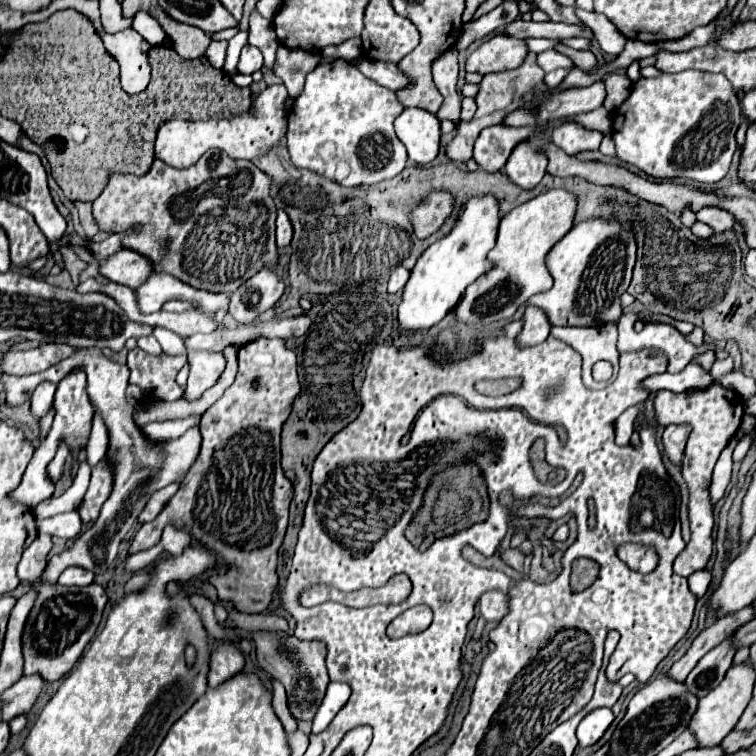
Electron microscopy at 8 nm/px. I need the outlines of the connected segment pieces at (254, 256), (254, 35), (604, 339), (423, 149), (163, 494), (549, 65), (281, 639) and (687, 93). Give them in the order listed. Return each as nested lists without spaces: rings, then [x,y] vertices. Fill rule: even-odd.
[[[212,148],[190,168],[178,170],[162,160],[154,160],[150,172],[142,178],[130,174],[110,176],[106,188],[92,204],[92,214],[100,232],[126,232],[122,248],[146,256],[156,274],[170,274],[208,292],[232,292],[262,266],[278,264],[274,240],[276,208],[268,190],[270,178],[250,160],[232,160],[222,150]],[[202,200],[214,208],[204,216]]]
[[[254,10],[250,14],[250,24],[248,24],[248,42],[252,46],[256,46],[262,56],[264,56],[264,64],[270,68],[274,66],[274,56],[276,56],[276,48],[278,48],[278,38],[272,30],[272,22],[262,18],[258,14],[258,10]]]
[[[604,324],[594,328],[552,328],[552,336],[570,344],[582,358],[582,376],[588,388],[606,388],[608,382],[596,382],[592,378],[592,366],[598,360],[606,360],[618,372],[618,350],[616,350],[616,324]]]
[[[406,108],[394,120],[396,136],[404,142],[410,162],[424,166],[438,156],[440,122],[436,114],[422,108]]]
[[[172,483],[160,490],[158,492],[154,492],[154,496],[150,496],[150,500],[148,500],[148,506],[140,512],[140,516],[138,516],[138,522],[140,524],[144,524],[144,522],[150,522],[150,520],[154,520],[154,516],[164,508],[167,504],[168,500],[176,494],[180,485],[178,483]]]
[[[546,50],[546,52],[538,54],[536,62],[544,72],[552,72],[552,70],[558,70],[558,68],[566,68],[566,70],[574,68],[574,62],[568,56],[554,52],[554,50]]]
[[[258,632],[252,636],[256,644],[258,664],[268,670],[274,678],[278,678],[288,694],[288,708],[290,714],[298,722],[310,722],[316,716],[318,706],[322,704],[322,698],[326,694],[328,686],[328,672],[326,672],[326,646],[318,642],[300,642],[294,636],[288,634],[276,634],[276,632]]]
[[[686,70],[680,74],[640,78],[632,86],[630,96],[624,100],[624,104],[612,112],[612,140],[616,146],[616,158],[636,166],[640,172],[652,178],[690,178],[702,184],[716,184],[728,172],[732,154],[736,150],[734,136],[740,120],[740,100],[736,98],[726,76]]]

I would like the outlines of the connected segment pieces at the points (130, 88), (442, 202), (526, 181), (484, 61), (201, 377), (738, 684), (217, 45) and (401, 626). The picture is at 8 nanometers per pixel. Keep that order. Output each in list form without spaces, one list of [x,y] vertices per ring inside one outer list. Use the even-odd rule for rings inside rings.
[[[132,28],[120,30],[116,34],[102,36],[104,46],[110,56],[120,66],[120,86],[126,94],[142,92],[150,82],[148,50],[152,48],[146,40]]]
[[[432,192],[410,212],[410,224],[418,238],[428,238],[434,234],[452,214],[454,196],[448,192]]]
[[[544,132],[528,142],[518,144],[504,166],[510,180],[514,180],[514,184],[518,184],[524,190],[536,188],[546,174],[548,160],[546,160],[546,156],[536,152],[536,148],[544,142],[550,142],[550,132]]]
[[[498,34],[478,46],[466,58],[466,72],[478,72],[484,76],[490,72],[514,70],[524,62],[526,54],[528,50],[524,46],[524,40]]]
[[[188,350],[188,366],[190,366],[190,376],[186,394],[190,400],[196,400],[202,396],[204,390],[212,388],[218,382],[220,374],[224,372],[226,360],[222,354]]]
[[[744,660],[742,664],[732,666],[724,680],[708,694],[700,700],[700,706],[696,710],[696,714],[690,720],[690,730],[696,734],[696,740],[700,744],[700,748],[710,748],[710,746],[718,746],[724,736],[728,732],[734,730],[734,724],[738,722],[738,716],[742,716],[742,712],[746,710],[750,696],[752,696],[752,686],[754,686],[754,666],[750,664],[750,660]]]
[[[212,42],[206,50],[206,58],[210,60],[210,64],[214,64],[214,68],[222,70],[224,66],[224,60],[226,60],[226,48],[228,48],[228,42]]]
[[[414,606],[408,612],[400,614],[398,620],[392,620],[388,626],[388,636],[390,638],[402,638],[408,634],[422,632],[430,626],[432,622],[432,610],[428,606]]]

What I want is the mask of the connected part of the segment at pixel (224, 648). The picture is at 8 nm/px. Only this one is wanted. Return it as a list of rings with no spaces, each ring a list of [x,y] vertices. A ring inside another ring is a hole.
[[[232,642],[214,644],[210,672],[208,672],[208,686],[210,688],[220,686],[224,680],[230,680],[232,676],[240,674],[242,670],[244,670],[244,656]]]

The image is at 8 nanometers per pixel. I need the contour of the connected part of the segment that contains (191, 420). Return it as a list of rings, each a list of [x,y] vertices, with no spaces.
[[[188,416],[182,420],[170,420],[170,422],[150,422],[142,426],[142,436],[146,436],[146,440],[154,444],[160,444],[162,440],[176,440],[188,428],[198,424],[200,424],[200,416]]]

